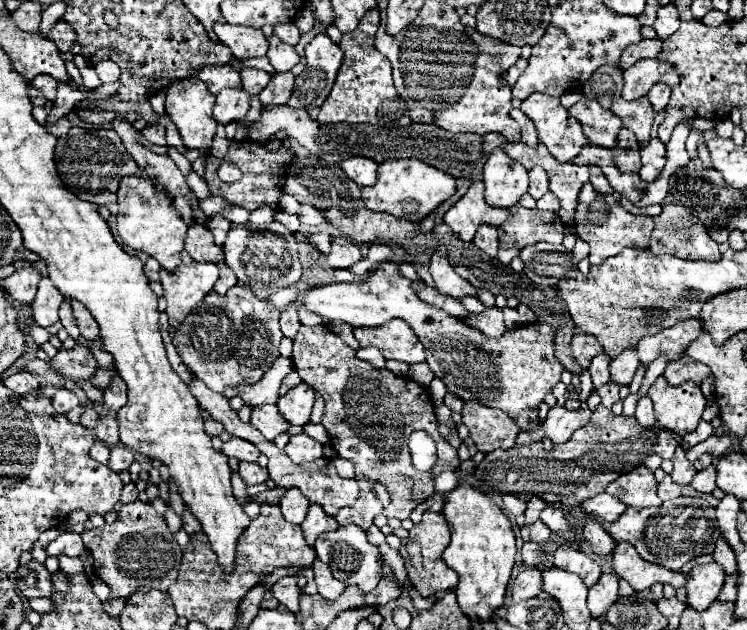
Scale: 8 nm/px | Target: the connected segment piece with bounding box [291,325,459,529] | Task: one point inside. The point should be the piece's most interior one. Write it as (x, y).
(369, 413)

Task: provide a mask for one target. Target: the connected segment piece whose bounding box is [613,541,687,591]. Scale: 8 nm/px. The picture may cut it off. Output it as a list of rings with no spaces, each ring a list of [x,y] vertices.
[[[627,541],[617,543],[617,549],[613,553],[613,569],[621,579],[629,581],[629,585],[635,591],[649,589],[655,583],[669,583],[675,589],[681,589],[683,585],[687,585],[687,575],[643,561],[639,553],[635,551],[635,547]]]

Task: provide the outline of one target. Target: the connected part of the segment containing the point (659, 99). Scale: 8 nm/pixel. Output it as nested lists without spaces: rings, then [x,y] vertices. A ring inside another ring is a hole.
[[[657,83],[657,85],[651,87],[651,91],[649,91],[647,97],[649,97],[655,113],[659,113],[659,111],[663,111],[663,109],[667,107],[667,103],[669,103],[669,87],[667,87],[665,83]]]

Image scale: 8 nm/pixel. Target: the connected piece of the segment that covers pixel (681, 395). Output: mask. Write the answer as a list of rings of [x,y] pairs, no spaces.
[[[663,375],[651,385],[647,395],[653,399],[657,425],[681,437],[699,425],[707,403],[697,383],[685,381],[673,387]]]

